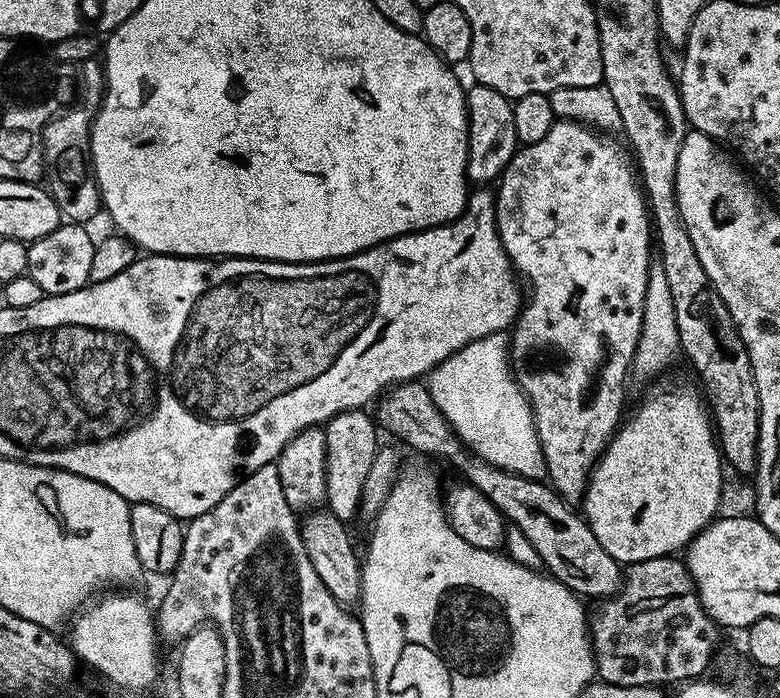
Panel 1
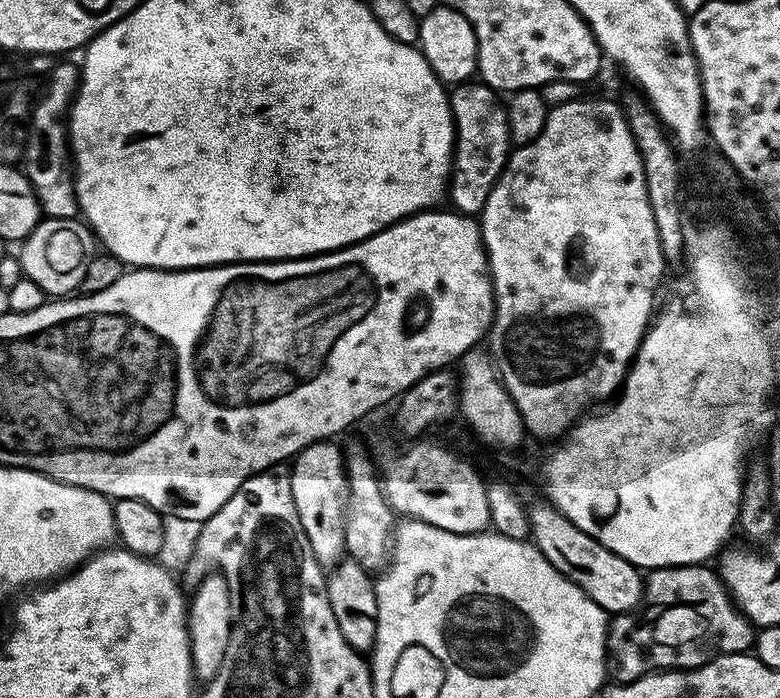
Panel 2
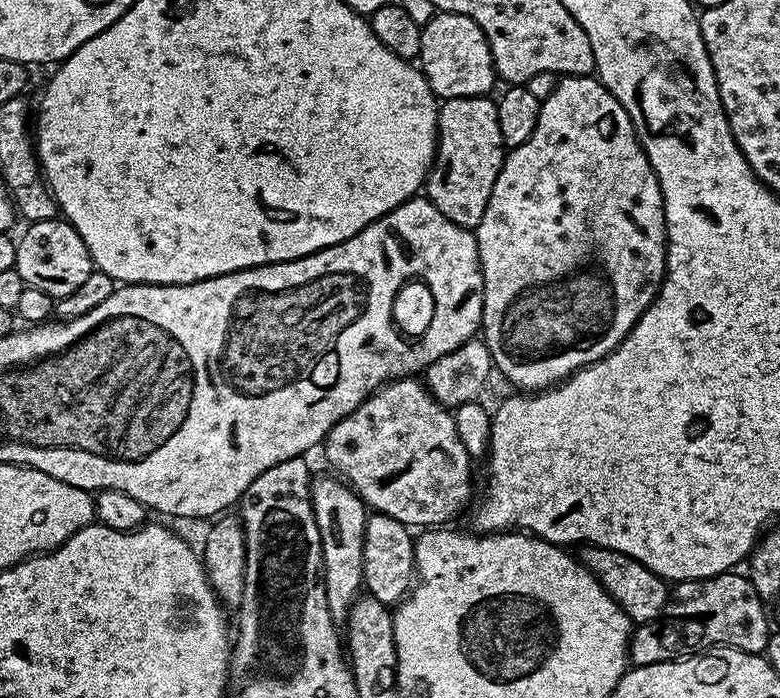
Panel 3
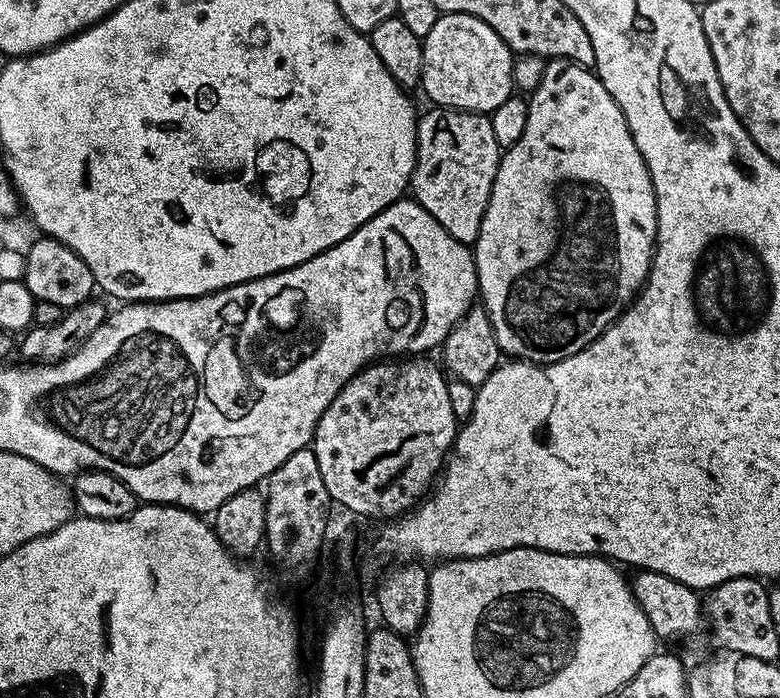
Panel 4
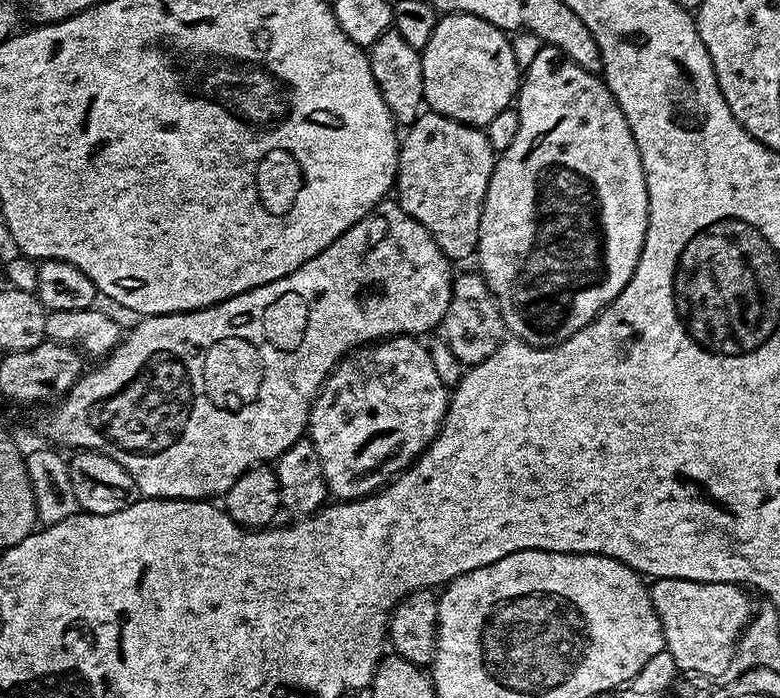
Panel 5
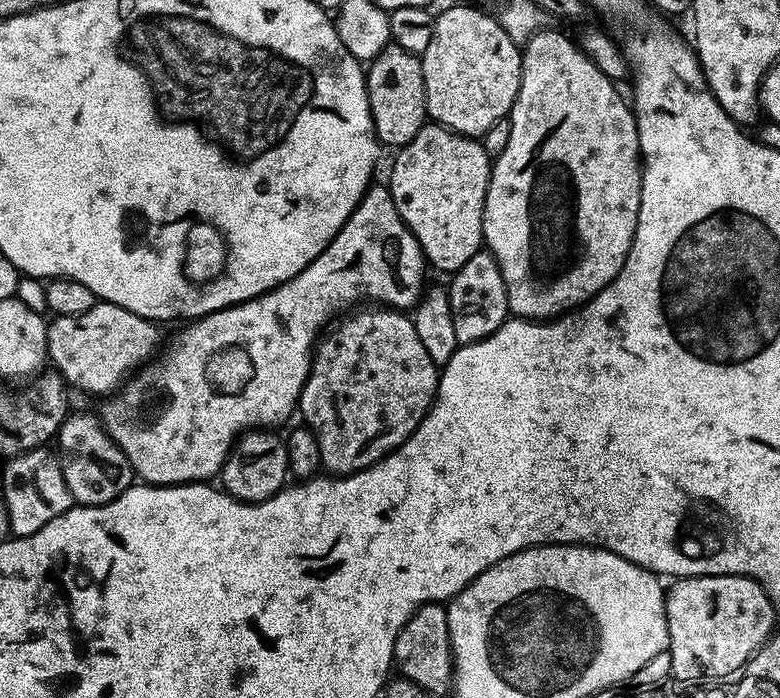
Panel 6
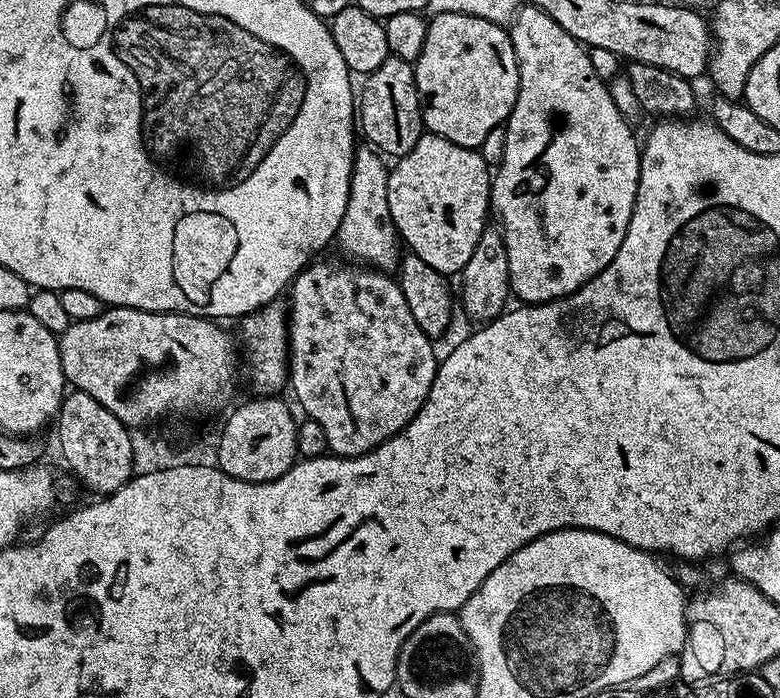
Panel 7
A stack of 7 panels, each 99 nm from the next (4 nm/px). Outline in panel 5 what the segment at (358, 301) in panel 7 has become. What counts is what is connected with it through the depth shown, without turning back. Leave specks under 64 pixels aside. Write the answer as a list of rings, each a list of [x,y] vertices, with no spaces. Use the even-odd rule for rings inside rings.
[[[390,336],[348,353],[324,379],[308,412],[306,432],[314,450],[318,450],[318,458],[322,458],[322,474],[329,493],[343,502],[379,492],[427,450],[428,443],[440,432],[449,399],[450,389],[438,378],[434,362],[430,362],[428,344],[417,337]]]

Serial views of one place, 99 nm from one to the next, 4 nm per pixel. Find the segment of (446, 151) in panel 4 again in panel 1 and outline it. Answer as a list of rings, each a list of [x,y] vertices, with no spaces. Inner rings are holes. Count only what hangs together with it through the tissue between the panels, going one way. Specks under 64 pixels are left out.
[[[473,83],[471,87],[464,97],[468,111],[468,179],[473,185],[488,186],[499,181],[512,156],[518,151],[513,101],[498,94],[498,90],[490,90],[490,86],[485,84]]]

